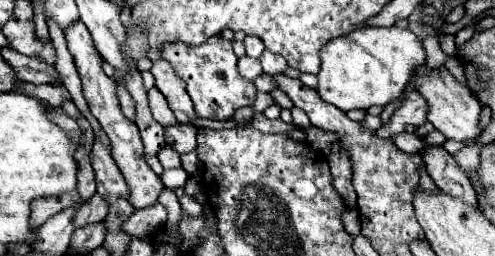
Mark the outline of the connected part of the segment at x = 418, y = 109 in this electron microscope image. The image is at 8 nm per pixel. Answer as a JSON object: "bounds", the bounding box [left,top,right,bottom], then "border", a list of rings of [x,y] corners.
{"bounds":[376,91,428,137],"border":[[[412,91],[412,93],[408,93],[404,97],[402,105],[396,109],[396,113],[392,115],[392,119],[376,131],[376,135],[380,135],[380,137],[392,137],[392,135],[404,133],[404,129],[406,129],[408,123],[420,127],[420,125],[426,123],[426,115],[428,115],[428,103],[426,103],[426,99],[418,91]]]}

